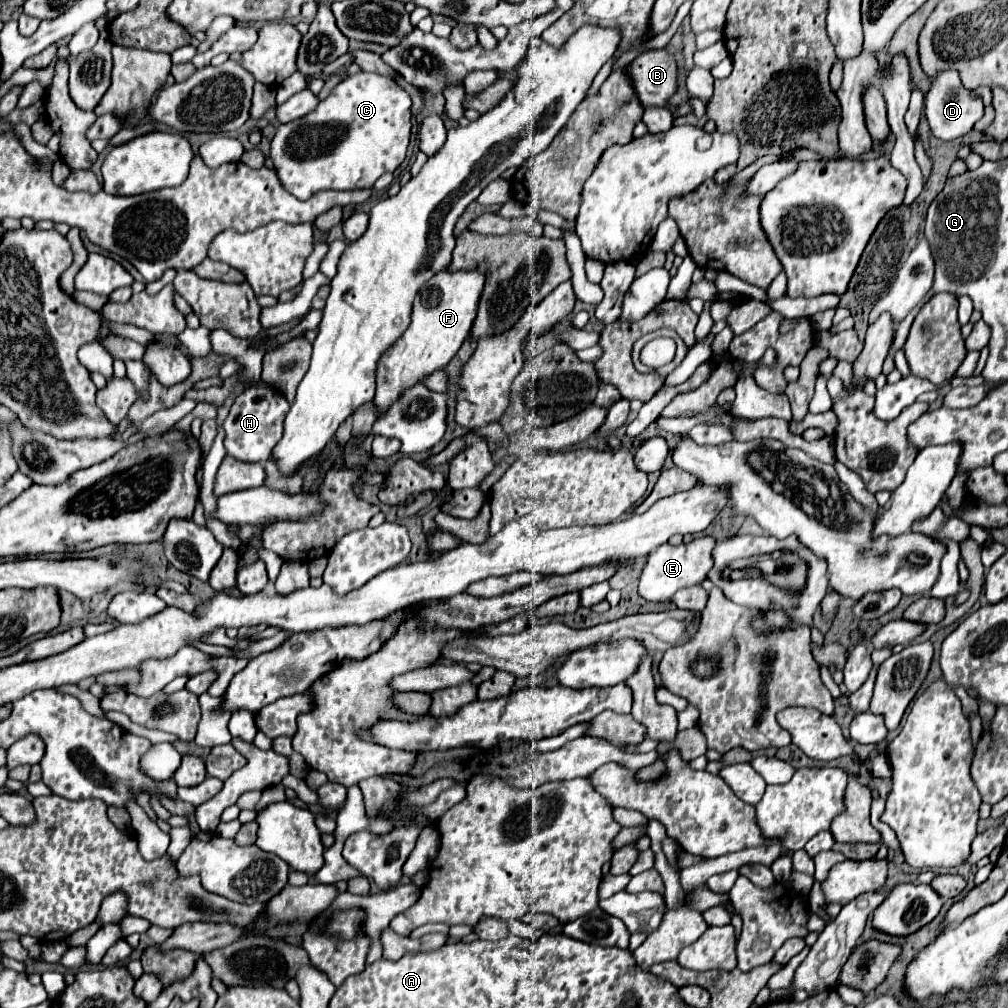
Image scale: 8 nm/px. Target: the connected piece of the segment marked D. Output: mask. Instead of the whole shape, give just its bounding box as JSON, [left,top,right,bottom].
[924,71,984,141]

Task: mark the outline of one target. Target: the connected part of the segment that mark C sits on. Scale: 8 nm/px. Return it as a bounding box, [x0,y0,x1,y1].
[270,75,412,201]

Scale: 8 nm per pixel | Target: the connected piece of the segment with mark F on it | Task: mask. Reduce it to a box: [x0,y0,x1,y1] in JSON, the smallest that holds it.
[374,263,486,415]

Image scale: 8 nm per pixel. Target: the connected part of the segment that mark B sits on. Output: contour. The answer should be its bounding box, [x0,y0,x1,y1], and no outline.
[628,49,678,107]

